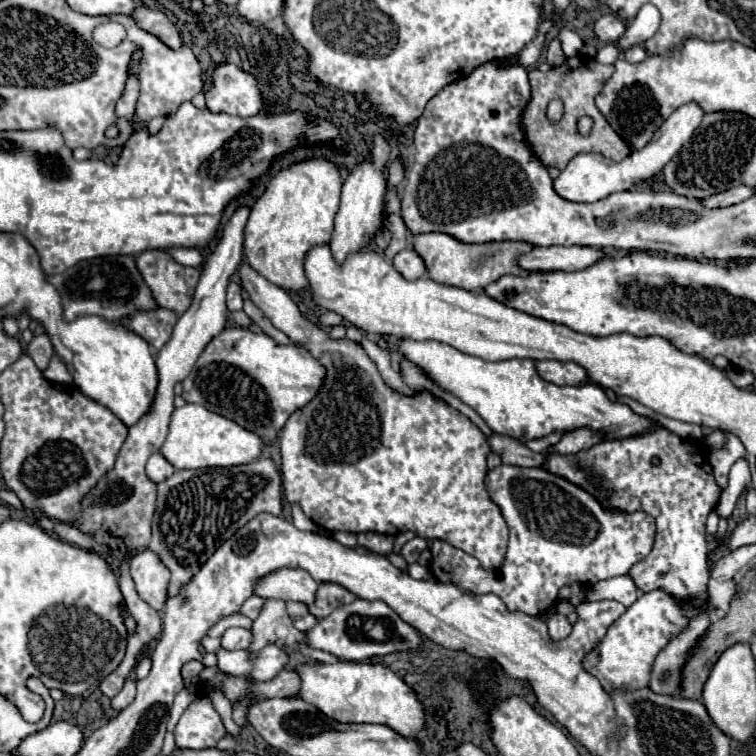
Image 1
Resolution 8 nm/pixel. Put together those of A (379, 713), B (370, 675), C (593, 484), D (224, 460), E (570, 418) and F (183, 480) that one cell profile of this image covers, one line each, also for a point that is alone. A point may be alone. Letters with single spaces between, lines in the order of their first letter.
A B
C
D
E
F

